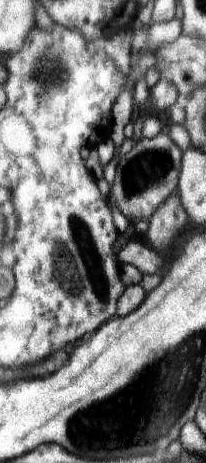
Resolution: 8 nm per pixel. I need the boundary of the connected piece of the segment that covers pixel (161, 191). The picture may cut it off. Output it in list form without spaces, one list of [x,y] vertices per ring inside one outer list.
[[[165,129],[153,138],[142,137],[136,141],[127,154],[120,156],[111,187],[111,194],[121,214],[133,223],[137,220],[149,222],[155,210],[177,194],[181,161],[182,151]]]

